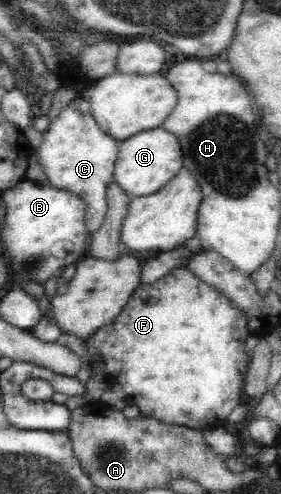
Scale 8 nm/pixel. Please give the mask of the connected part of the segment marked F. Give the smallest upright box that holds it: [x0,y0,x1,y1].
[86,267,251,429]

